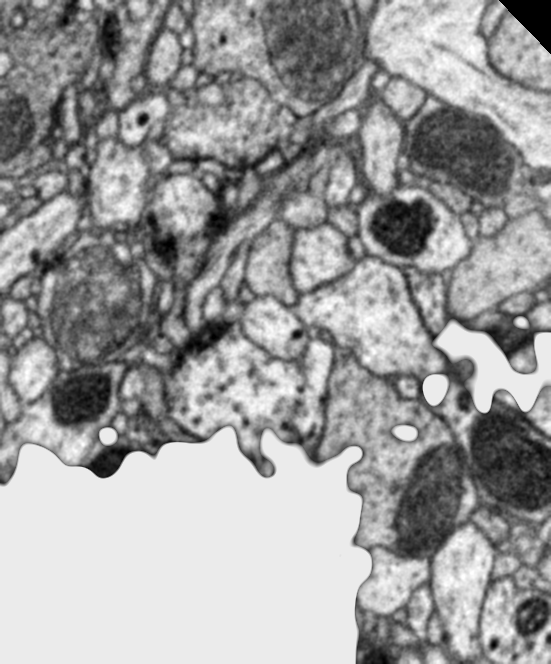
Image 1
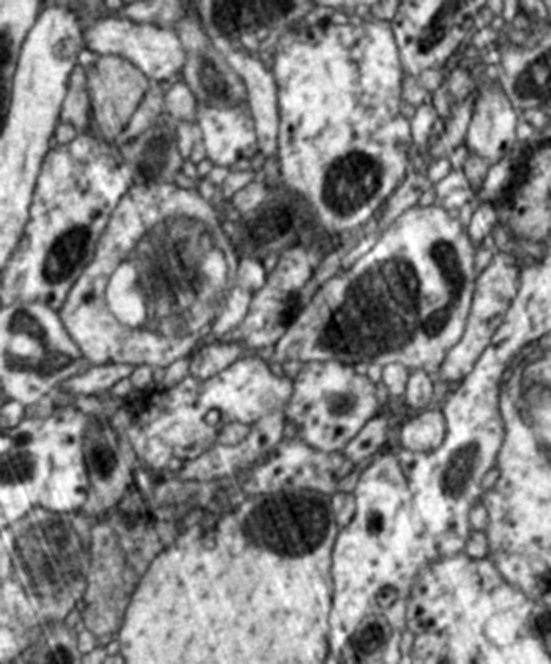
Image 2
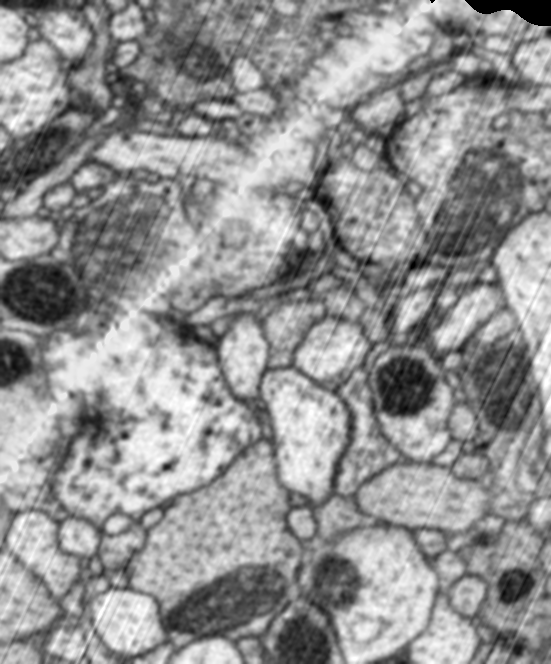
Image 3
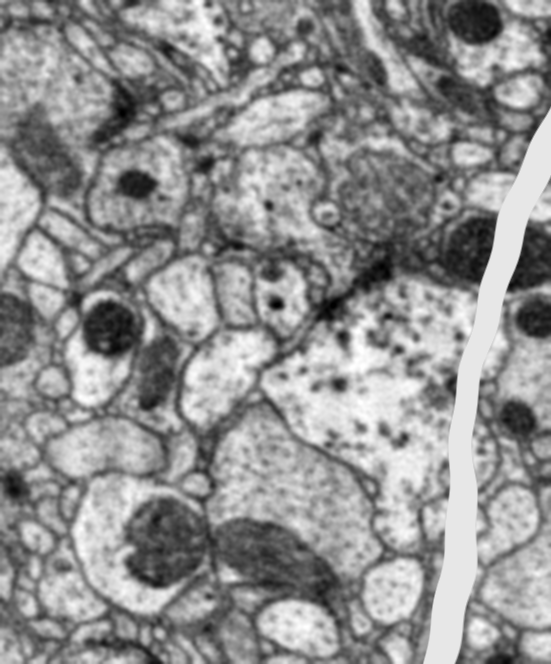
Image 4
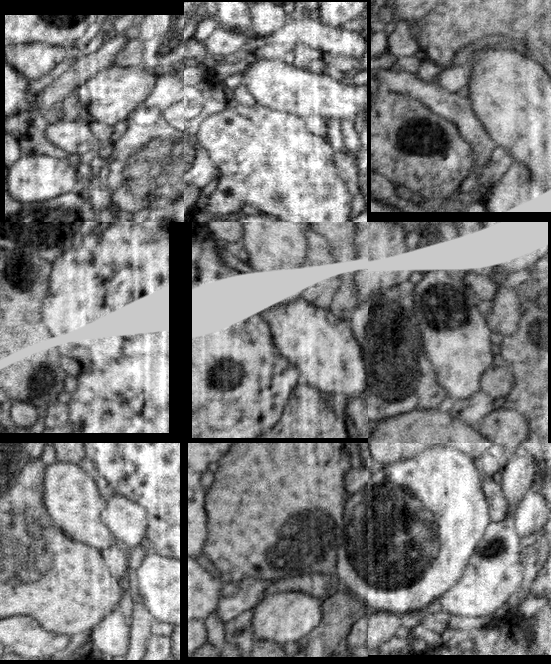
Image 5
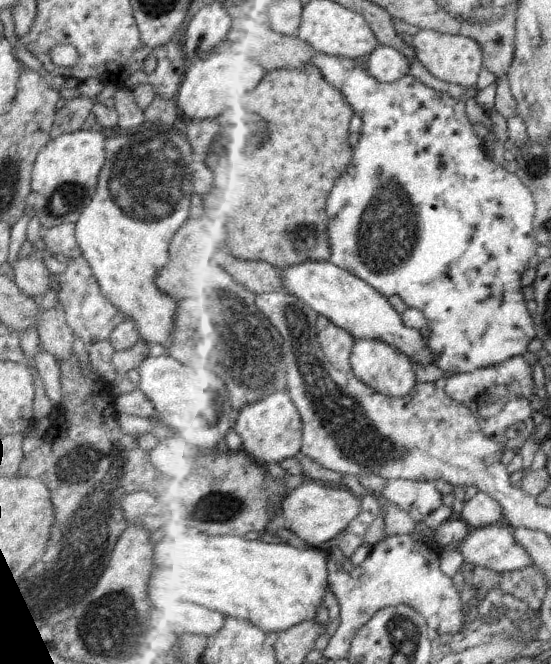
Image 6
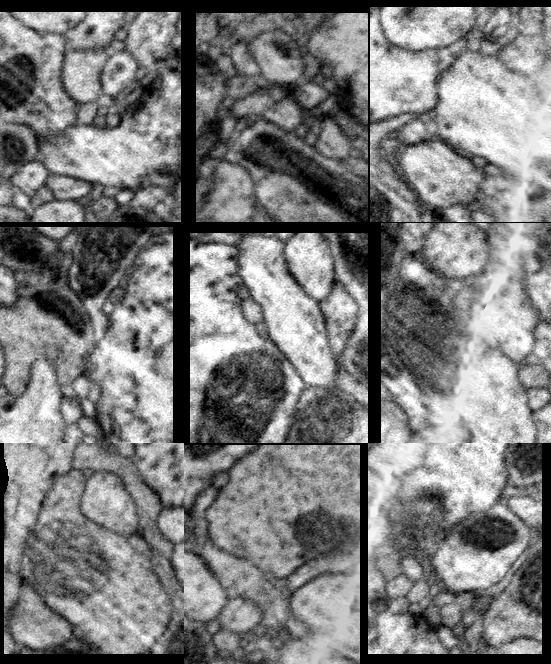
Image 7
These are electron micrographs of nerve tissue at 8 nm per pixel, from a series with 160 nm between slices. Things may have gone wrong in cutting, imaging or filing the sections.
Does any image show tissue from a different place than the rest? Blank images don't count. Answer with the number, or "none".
2

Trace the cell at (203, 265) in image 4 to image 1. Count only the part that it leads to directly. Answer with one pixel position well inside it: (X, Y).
(320, 257)

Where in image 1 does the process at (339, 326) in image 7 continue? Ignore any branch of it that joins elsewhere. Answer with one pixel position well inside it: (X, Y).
(267, 272)

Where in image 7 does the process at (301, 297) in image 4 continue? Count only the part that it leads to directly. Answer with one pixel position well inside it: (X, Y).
(307, 254)

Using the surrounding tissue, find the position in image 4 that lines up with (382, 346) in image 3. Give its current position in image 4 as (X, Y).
(137, 306)

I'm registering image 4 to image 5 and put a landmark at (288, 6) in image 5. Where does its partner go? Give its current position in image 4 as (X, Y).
(253, 42)

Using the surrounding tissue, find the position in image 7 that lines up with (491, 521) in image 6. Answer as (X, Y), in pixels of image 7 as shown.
(284, 92)

